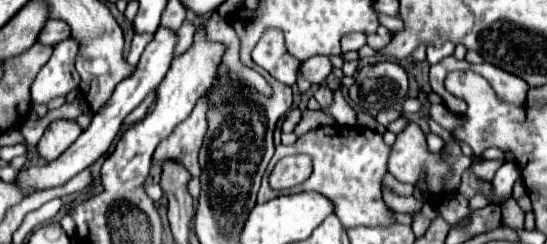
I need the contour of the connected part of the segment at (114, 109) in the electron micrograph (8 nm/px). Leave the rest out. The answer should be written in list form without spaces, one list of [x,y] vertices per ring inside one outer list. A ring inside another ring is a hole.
[[[159,27],[153,41],[145,47],[135,71],[123,79],[111,99],[97,111],[97,115],[93,115],[91,119],[91,125],[87,131],[83,131],[79,135],[79,139],[57,159],[53,161],[53,165],[43,165],[43,167],[31,167],[31,169],[23,169],[19,175],[17,175],[17,183],[19,187],[23,189],[23,193],[33,193],[33,191],[43,191],[43,189],[49,189],[49,187],[57,187],[57,185],[63,185],[63,181],[69,181],[73,175],[77,175],[79,171],[83,171],[85,167],[93,165],[101,155],[105,155],[105,151],[109,149],[109,145],[113,143],[115,135],[119,133],[121,129],[121,123],[123,119],[153,91],[159,87],[159,83],[163,81],[163,77],[167,75],[169,67],[171,67],[171,61],[173,61],[173,51],[177,47],[177,33],[167,29],[167,27]]]

